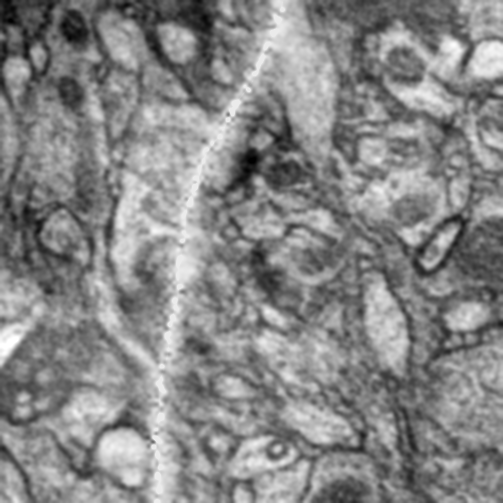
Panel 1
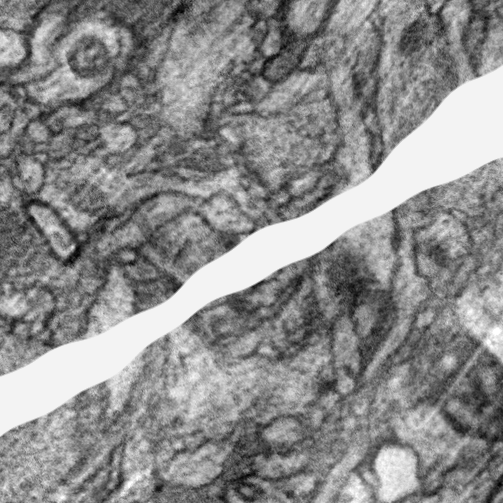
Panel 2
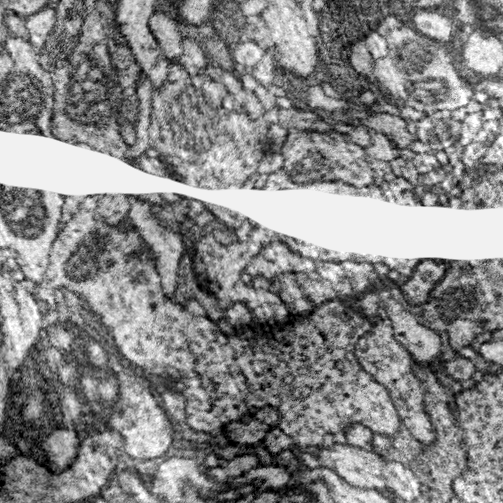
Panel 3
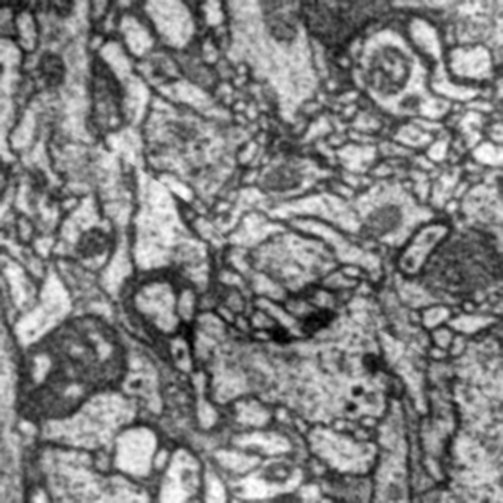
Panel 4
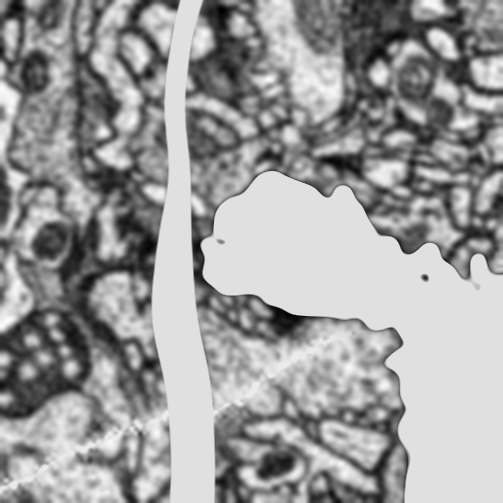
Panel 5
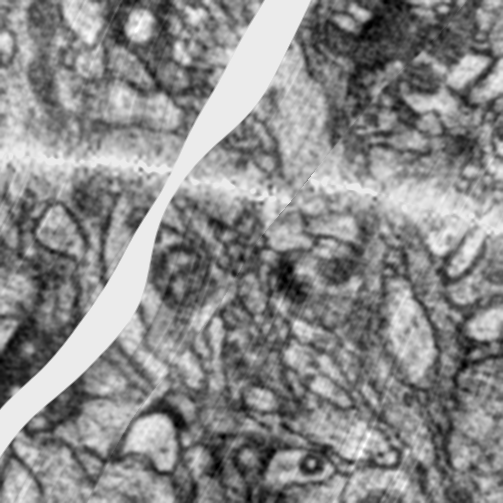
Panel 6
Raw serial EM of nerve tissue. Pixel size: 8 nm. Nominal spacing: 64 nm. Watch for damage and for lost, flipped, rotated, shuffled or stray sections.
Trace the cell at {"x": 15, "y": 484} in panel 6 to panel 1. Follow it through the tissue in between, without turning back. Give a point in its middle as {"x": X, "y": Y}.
{"x": 7, "y": 486}

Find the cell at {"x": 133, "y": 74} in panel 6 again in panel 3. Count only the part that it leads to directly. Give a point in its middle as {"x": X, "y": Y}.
{"x": 193, "y": 60}

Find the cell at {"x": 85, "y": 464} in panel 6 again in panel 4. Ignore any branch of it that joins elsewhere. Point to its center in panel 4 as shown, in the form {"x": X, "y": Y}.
{"x": 104, "y": 462}

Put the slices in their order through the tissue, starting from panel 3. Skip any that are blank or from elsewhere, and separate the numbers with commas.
3, 5, 4, 2, 1, 6

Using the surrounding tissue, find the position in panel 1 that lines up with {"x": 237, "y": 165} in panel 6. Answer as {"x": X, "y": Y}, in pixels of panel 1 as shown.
{"x": 248, "y": 130}

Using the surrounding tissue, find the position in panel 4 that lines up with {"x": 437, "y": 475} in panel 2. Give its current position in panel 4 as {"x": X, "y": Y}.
{"x": 95, "y": 452}

